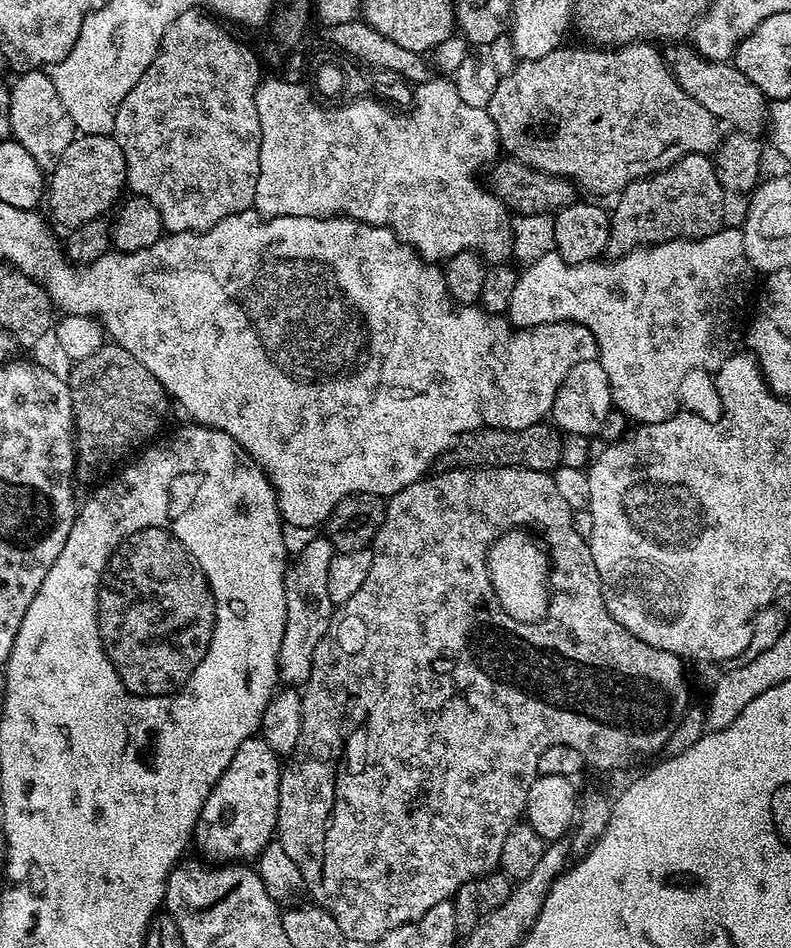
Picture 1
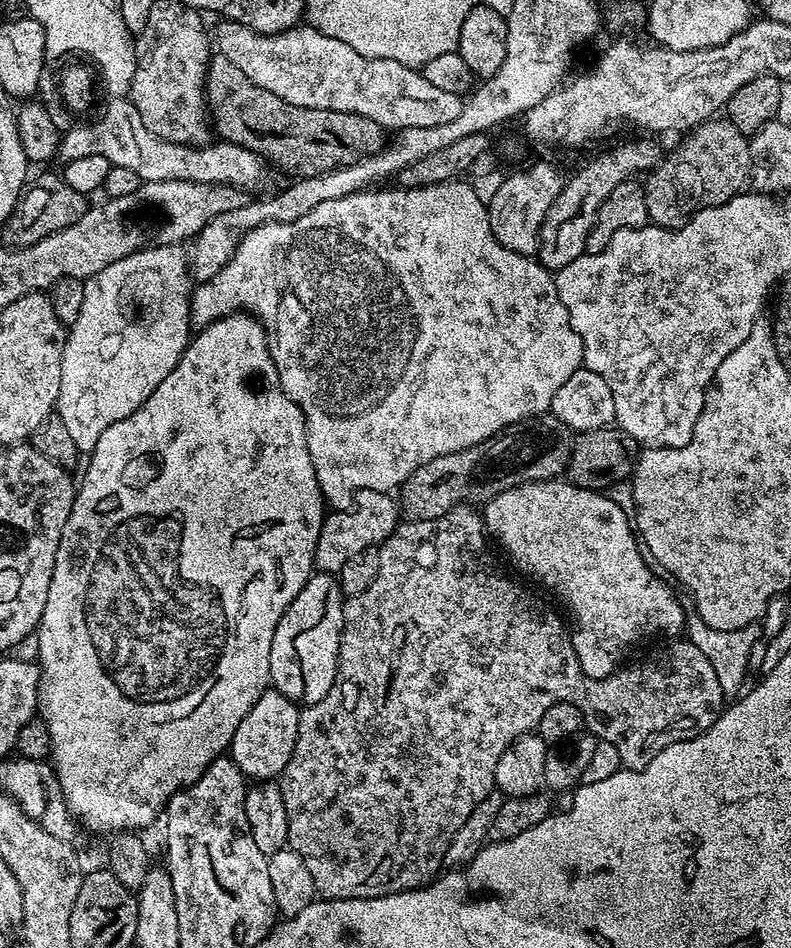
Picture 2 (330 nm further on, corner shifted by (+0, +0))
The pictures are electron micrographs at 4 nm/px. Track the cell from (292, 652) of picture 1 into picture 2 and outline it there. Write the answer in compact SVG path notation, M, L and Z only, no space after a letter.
M378 490L356 493L352 507L332 510L325 515L316 543L315 567L321 573L339 573L343 564L354 558L354 554L362 554L362 550L383 544L401 520L402 513L397 501L389 493Z

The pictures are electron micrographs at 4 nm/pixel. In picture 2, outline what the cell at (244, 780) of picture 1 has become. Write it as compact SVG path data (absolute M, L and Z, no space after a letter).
M266 690L260 695L258 702L250 706L246 718L238 722L230 745L231 758L244 771L245 777L256 782L275 781L279 777L286 762L290 762L290 754L294 754L299 721L300 708L296 702L275 690Z

